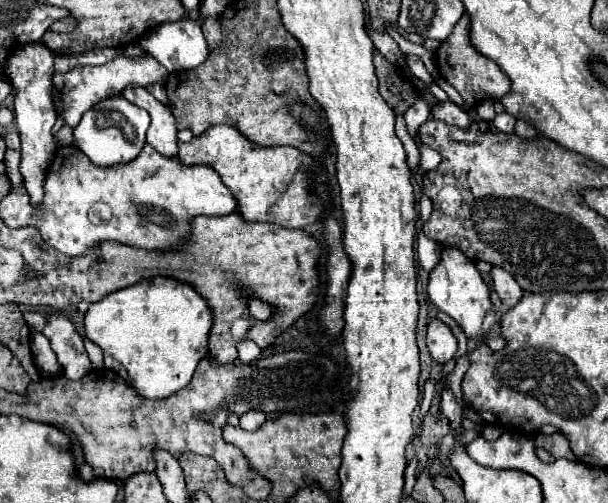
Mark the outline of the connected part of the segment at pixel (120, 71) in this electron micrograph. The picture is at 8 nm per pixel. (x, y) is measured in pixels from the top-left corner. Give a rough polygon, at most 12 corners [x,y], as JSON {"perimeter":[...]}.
{"perimeter":[[120,52],[102,66],[54,74],[54,104],[76,126],[128,86],[164,82],[154,56]]}

